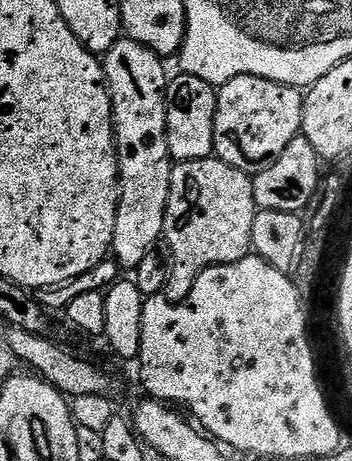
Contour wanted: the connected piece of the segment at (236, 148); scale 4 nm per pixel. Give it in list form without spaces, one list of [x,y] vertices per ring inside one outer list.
[[[238,76],[222,85],[217,92],[214,155],[229,166],[248,174],[267,168],[285,151],[285,146],[289,146],[289,142],[302,133],[303,97],[304,93],[298,88],[256,76]]]

